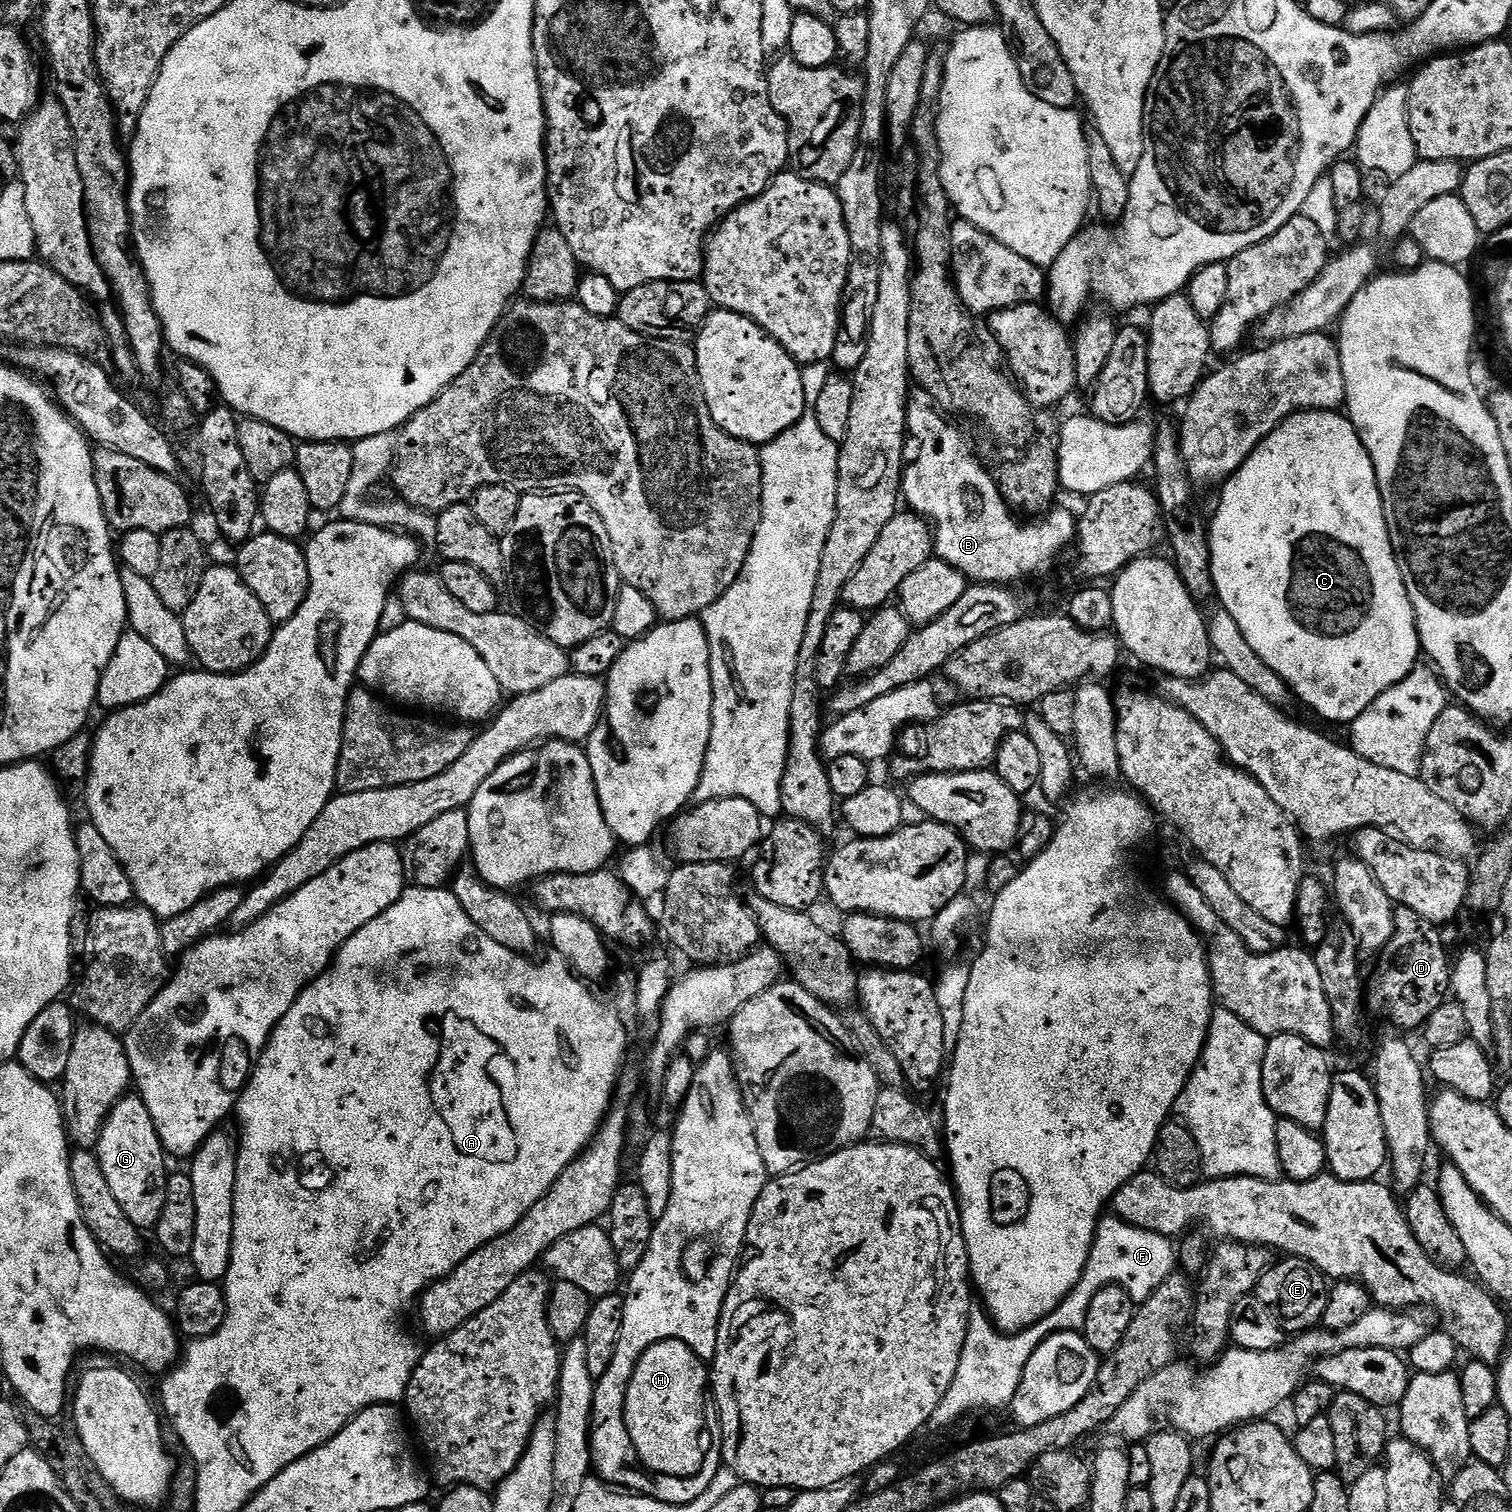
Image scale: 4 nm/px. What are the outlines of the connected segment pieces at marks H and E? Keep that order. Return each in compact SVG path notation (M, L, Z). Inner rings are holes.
M663 1340L650 1346L638 1366L634 1366L634 1378L630 1378L630 1390L626 1390L626 1430L635 1436L639 1456L654 1472L685 1480L700 1476L700 1468L708 1460L722 1460L716 1401L710 1391L709 1361L681 1340Z
M1284 1258L1261 1272L1256 1283L1255 1296L1273 1309L1284 1325L1285 1333L1299 1334L1315 1329L1324 1319L1326 1302L1330 1291L1329 1281L1309 1260Z

